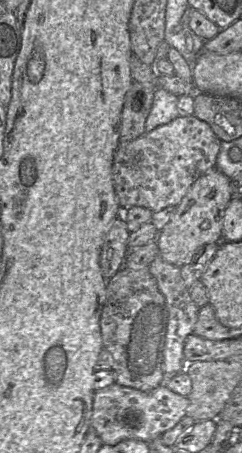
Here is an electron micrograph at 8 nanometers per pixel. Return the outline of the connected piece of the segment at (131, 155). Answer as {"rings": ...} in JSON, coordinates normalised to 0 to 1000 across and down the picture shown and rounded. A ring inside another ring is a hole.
{"rings":[[[802,254],[736,256],[707,269],[665,276],[579,302],[525,313],[496,313],[467,349],[463,391],[488,446],[508,464],[550,455],[620,461],[628,468],[698,455],[731,455],[789,408],[860,375],[893,369],[913,309],[872,280]]]}

